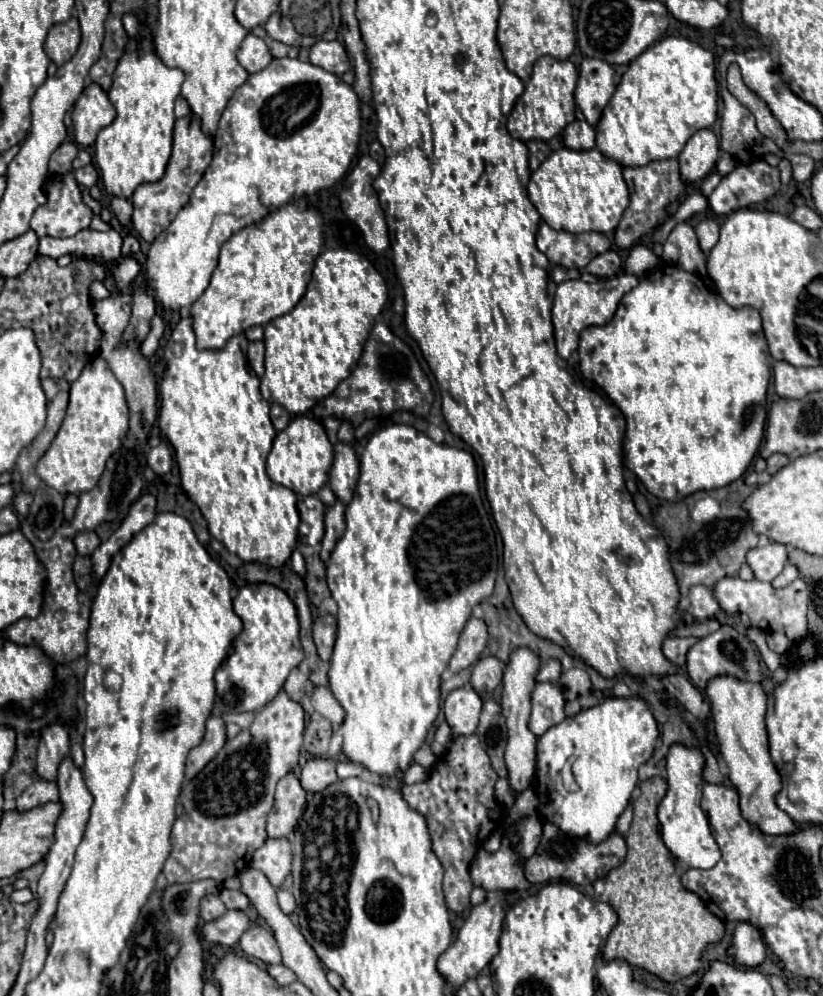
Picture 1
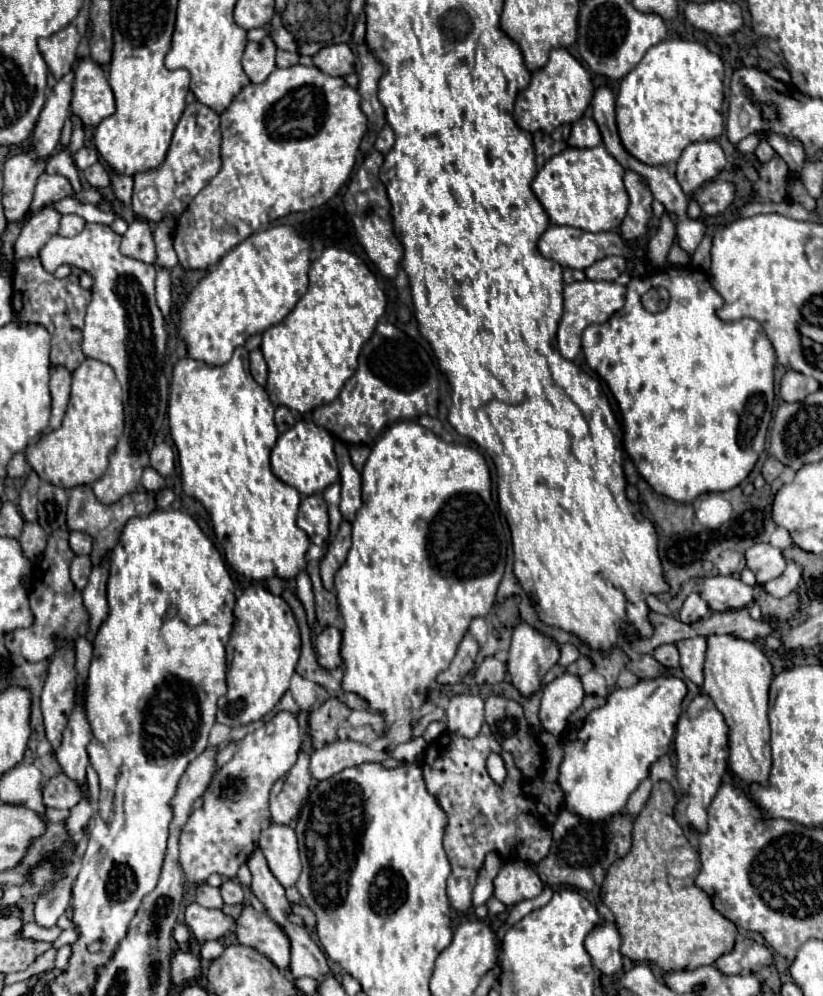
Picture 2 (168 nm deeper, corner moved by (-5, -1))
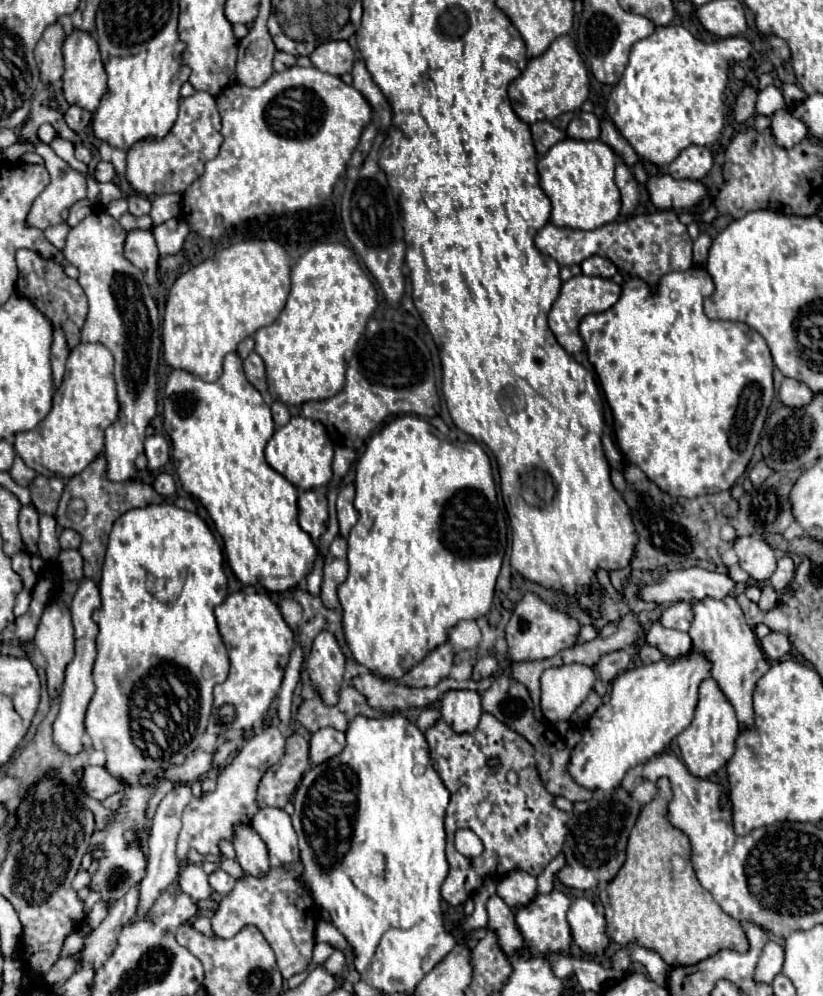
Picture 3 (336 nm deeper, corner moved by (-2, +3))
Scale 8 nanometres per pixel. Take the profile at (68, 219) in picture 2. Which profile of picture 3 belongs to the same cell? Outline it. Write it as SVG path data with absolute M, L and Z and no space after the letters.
M60 222L60 224L50 226L48 230L44 230L44 236L46 236L46 240L48 240L52 246L56 246L58 250L62 250L62 246L64 246L64 238L66 238L68 232L70 232L68 222Z

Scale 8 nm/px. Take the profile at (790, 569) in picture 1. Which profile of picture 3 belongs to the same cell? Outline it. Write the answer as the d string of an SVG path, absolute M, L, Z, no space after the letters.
M784 554L784 556L780 556L778 568L776 568L776 572L772 574L772 578L768 580L768 584L770 584L776 592L780 592L780 590L784 590L784 588L792 582L794 574L796 574L794 562L792 562L792 558L790 558L788 554Z

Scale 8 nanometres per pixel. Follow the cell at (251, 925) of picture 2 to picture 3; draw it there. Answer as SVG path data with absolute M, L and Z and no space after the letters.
M296 864L292 872L272 868L262 878L246 876L244 880L238 880L234 890L222 898L212 918L212 930L220 938L232 938L244 926L256 926L268 940L270 948L274 950L284 980L288 980L292 974L304 970L312 958L316 922L318 906L312 902L302 882L302 864Z

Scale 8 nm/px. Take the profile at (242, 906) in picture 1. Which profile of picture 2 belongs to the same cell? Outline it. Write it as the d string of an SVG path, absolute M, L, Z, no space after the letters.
M223 880L219 890L221 890L221 896L223 896L225 904L243 904L243 900L245 900L241 884L235 882L235 880Z

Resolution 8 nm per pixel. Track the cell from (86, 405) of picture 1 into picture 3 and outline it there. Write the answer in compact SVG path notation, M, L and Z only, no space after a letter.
M78 344L66 362L62 386L54 394L50 414L30 432L16 434L18 456L38 474L60 474L68 480L92 464L104 448L104 430L118 418L114 358L106 346Z

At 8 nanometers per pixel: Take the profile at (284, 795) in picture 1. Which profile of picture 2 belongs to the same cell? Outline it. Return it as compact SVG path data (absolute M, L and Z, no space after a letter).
M299 750L299 760L287 772L281 792L277 796L271 794L271 798L269 798L269 808L271 808L273 822L289 824L299 814L301 802L309 794L309 784L311 784L309 754L305 750Z

